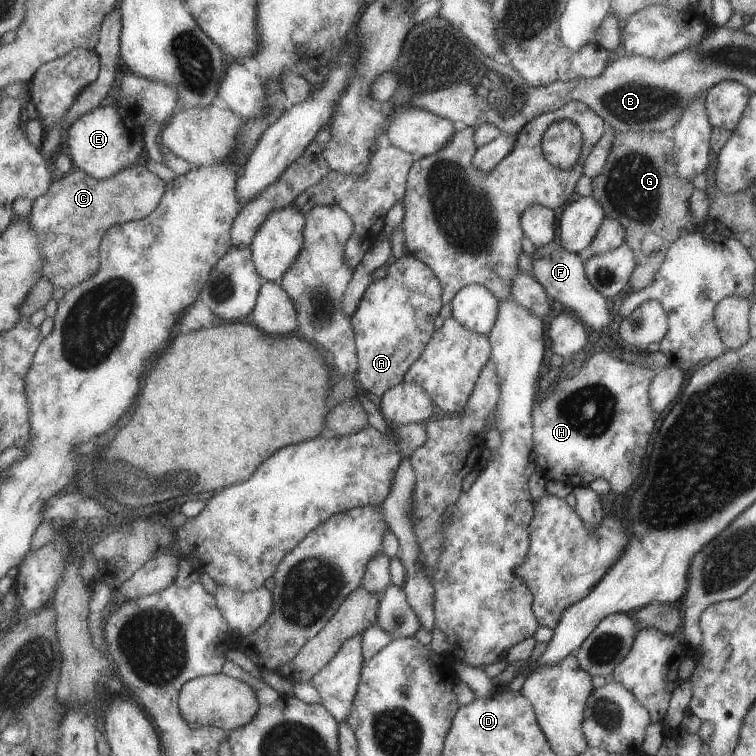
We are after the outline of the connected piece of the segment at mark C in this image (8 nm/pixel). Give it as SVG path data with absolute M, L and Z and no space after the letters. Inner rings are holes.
M144 162L124 168L106 179L98 179L79 168L73 169L68 175L55 175L51 188L33 202L29 214L44 248L44 276L49 277L55 286L60 286L65 292L73 290L87 279L92 279L101 268L100 244L105 233L113 225L147 218L157 210L165 193L165 180L147 170Z

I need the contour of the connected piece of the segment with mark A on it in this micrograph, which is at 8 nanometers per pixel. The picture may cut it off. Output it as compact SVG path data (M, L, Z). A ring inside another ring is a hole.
M406 254L395 261L388 268L385 278L377 279L369 286L359 303L357 312L352 316L360 360L357 374L362 383L361 391L374 400L380 401L389 389L405 380L407 371L421 358L435 334L435 320L439 318L444 304L443 293L436 272L433 272L433 269L425 264L425 261L419 260L411 254Z

